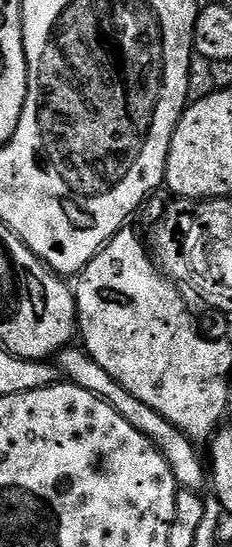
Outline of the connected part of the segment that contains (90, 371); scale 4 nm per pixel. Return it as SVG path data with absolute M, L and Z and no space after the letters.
M75 344L63 347L57 355L57 370L62 377L63 374L67 377L64 379L70 385L80 386L93 392L93 396L105 400L116 412L125 416L125 420L129 420L129 424L133 424L133 428L137 428L137 432L144 434L159 449L161 456L165 456L176 483L182 489L202 491L203 478L205 482L205 462L204 459L203 462L199 459L199 454L195 451L198 450L196 443L186 438L180 430L173 424L169 424L157 412L153 412L153 408L149 408L149 404L141 404L141 400L137 400L137 396L133 396L121 384L117 384L113 380L113 376L109 376L109 372L105 372L105 368L101 368L101 364L93 361L86 350Z

